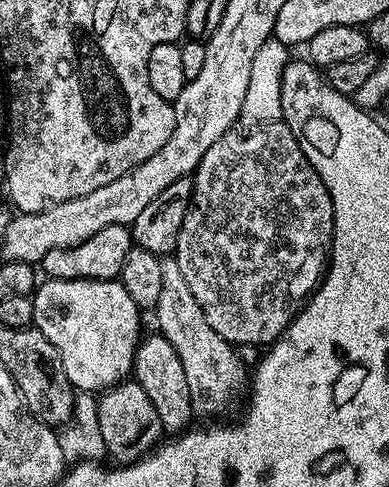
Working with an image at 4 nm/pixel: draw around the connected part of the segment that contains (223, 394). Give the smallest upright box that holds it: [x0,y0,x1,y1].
[155,278,247,413]

